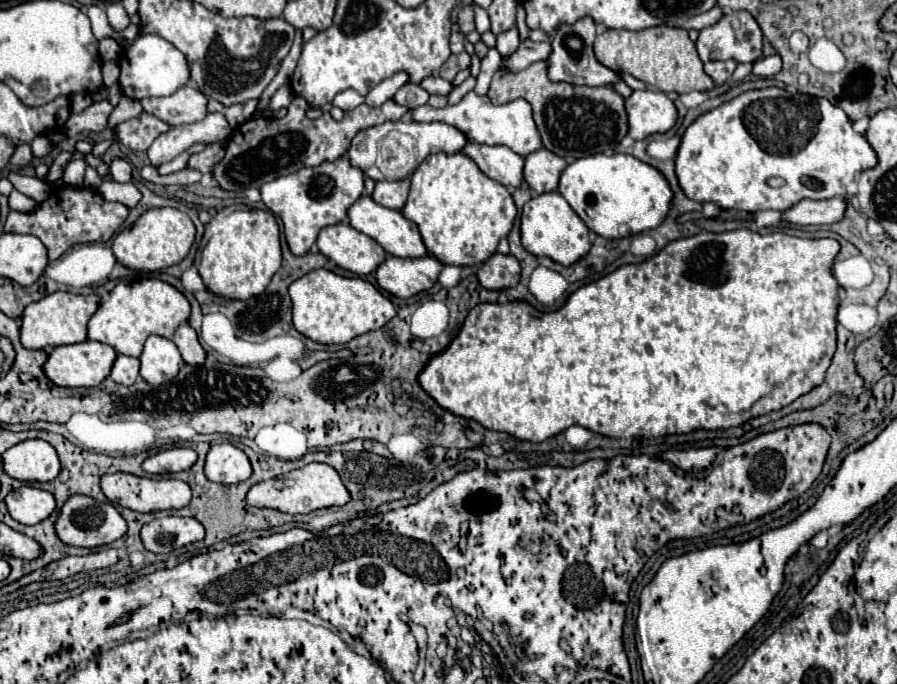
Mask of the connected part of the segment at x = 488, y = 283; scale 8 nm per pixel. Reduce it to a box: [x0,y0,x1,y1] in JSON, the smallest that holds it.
[476,253,520,289]

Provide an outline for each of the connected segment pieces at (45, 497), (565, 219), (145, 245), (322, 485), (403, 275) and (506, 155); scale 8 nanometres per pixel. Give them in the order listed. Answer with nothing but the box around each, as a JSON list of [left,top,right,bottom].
[[6,485,56,525],[520,191,590,267],[112,207,194,271],[246,463,350,513],[376,255,444,299],[462,143,524,187]]

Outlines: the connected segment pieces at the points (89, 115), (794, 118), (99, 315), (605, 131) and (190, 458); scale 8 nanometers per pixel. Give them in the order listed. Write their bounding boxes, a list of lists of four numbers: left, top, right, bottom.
[[64,99,112,139],[676,87,876,211],[88,279,190,357],[488,61,628,159],[142,447,198,475]]

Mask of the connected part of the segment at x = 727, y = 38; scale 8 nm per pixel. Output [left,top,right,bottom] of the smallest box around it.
[696,11,762,63]

